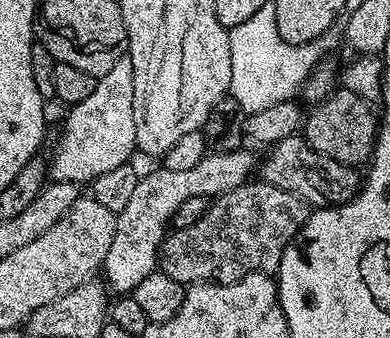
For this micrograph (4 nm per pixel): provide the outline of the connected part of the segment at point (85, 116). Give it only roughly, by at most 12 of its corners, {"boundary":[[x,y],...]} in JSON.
{"boundary":[[132,61],[69,108],[48,159],[55,183],[90,185],[136,148]]}

